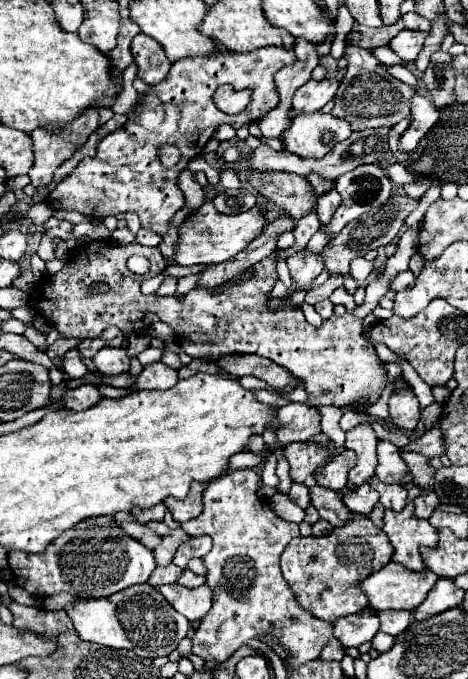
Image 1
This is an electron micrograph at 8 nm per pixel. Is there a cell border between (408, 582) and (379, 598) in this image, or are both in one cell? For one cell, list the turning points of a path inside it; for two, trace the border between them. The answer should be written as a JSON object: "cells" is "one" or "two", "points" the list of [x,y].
{"cells":"one","points":[[394,590]]}

